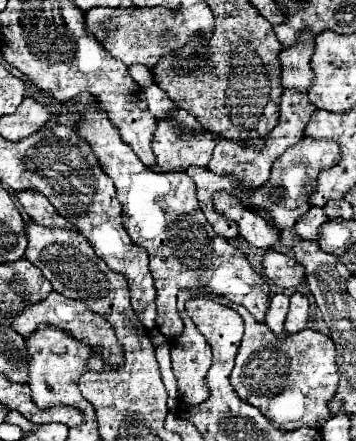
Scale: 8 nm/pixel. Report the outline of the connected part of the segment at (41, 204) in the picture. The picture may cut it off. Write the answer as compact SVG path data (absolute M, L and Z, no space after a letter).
M20 191L18 201L22 203L24 211L30 215L30 219L34 223L38 223L42 227L64 227L68 231L76 231L76 227L72 223L68 223L62 215L58 215L54 205L44 195L40 195L36 191Z

